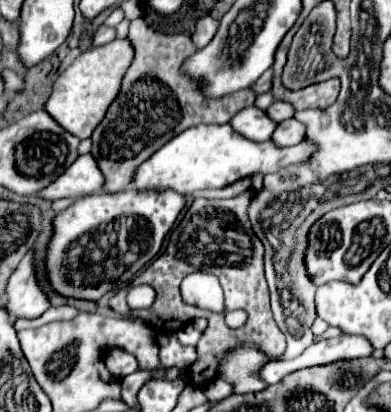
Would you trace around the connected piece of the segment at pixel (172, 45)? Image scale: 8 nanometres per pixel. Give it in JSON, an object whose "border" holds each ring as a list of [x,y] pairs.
{"border":[[[135,19],[131,21],[127,39],[131,39],[135,47],[133,67],[125,73],[121,95],[113,101],[105,119],[91,135],[91,153],[105,175],[107,193],[125,191],[127,185],[133,183],[137,167],[175,135],[197,123],[229,123],[235,113],[253,105],[257,99],[251,87],[217,99],[203,95],[201,85],[181,71],[185,59],[197,51],[191,37],[183,33],[167,35],[151,27],[145,19]]]}

